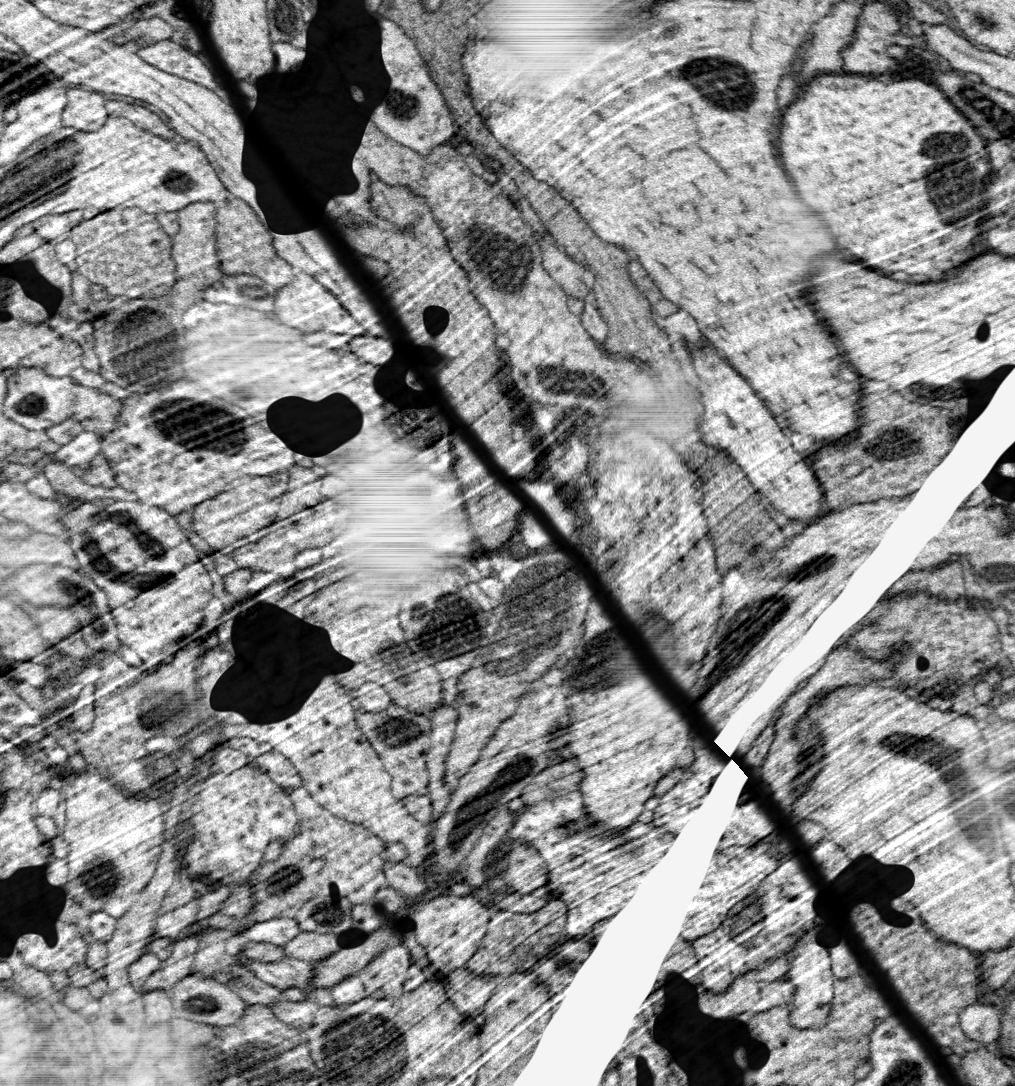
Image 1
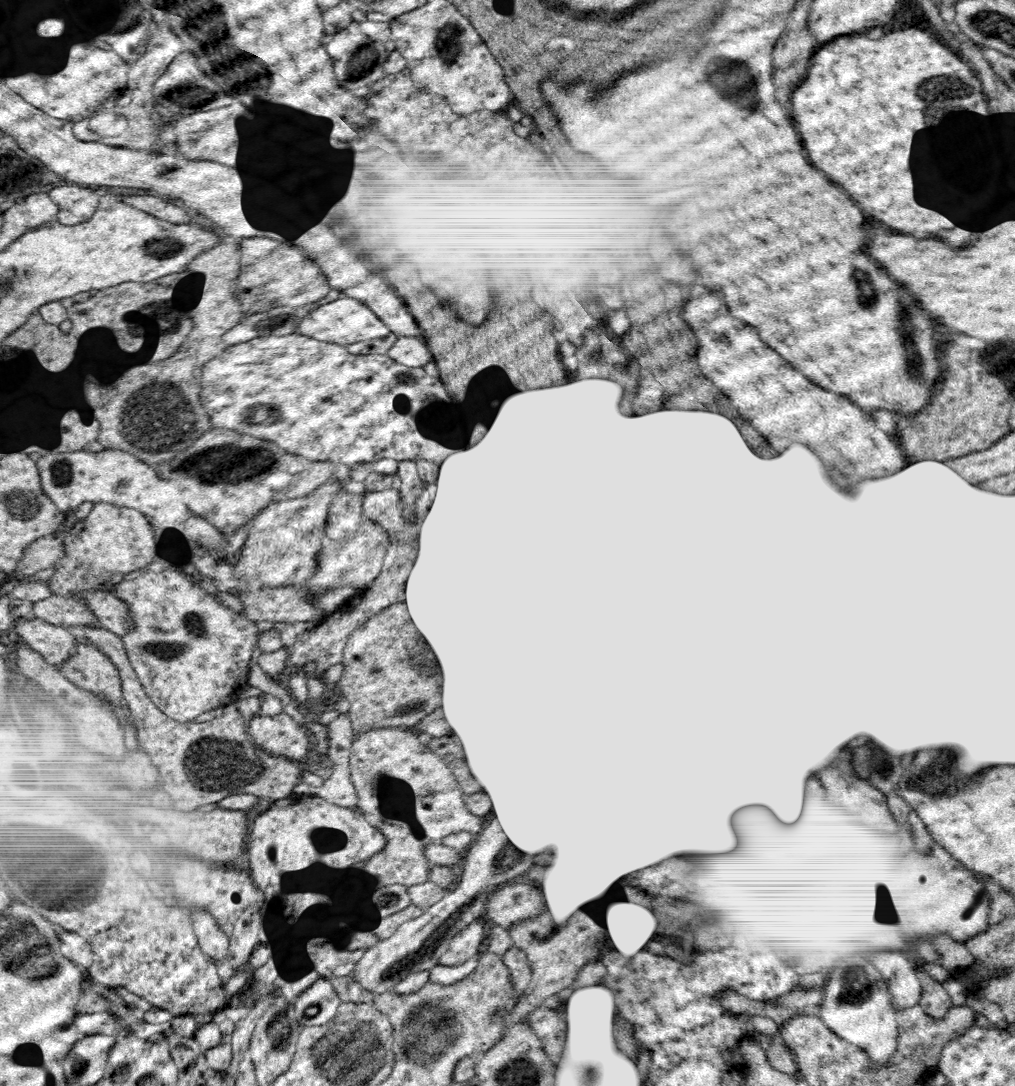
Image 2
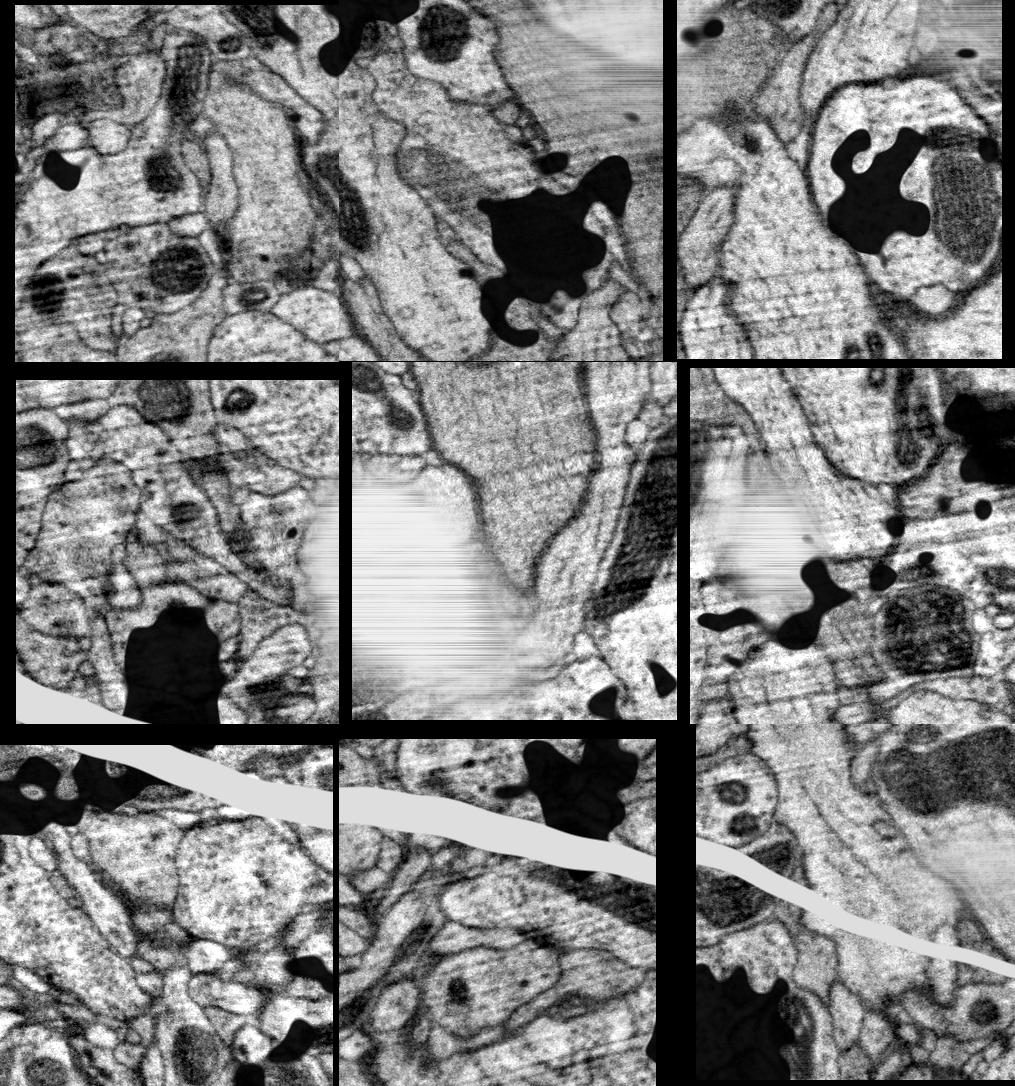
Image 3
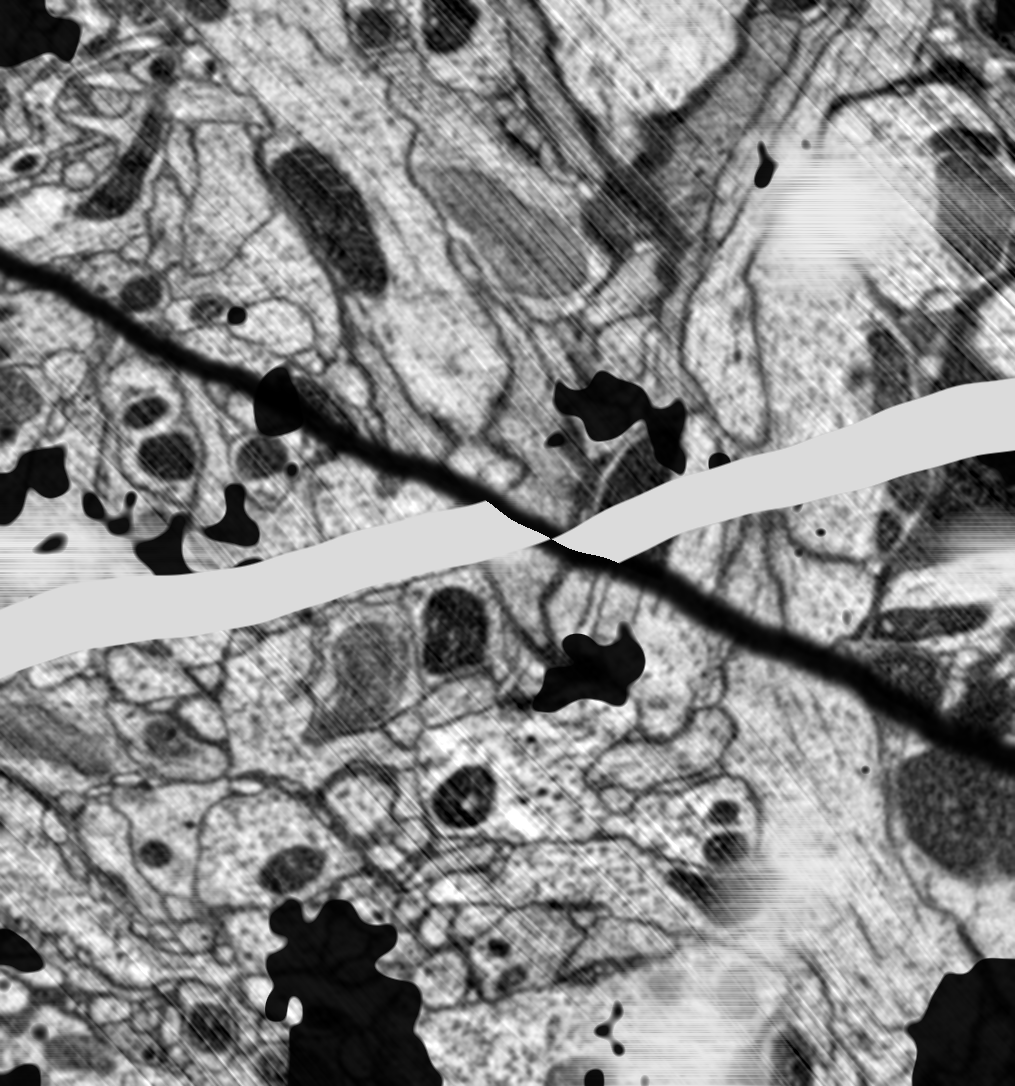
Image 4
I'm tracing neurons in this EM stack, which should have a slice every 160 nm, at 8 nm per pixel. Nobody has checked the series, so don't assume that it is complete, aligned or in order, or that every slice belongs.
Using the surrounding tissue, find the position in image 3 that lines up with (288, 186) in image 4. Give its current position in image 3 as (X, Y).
(321, 182)

